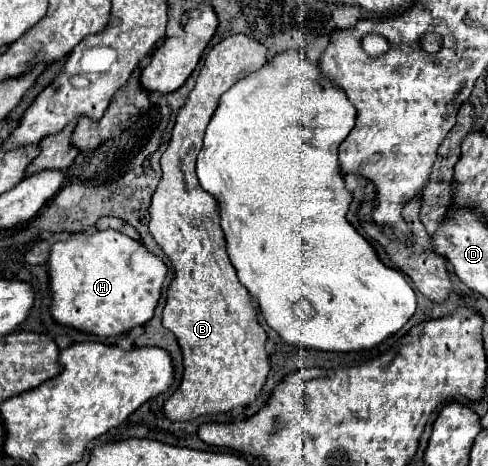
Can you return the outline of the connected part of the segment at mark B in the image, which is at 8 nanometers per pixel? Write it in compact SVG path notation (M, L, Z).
M236 34L218 42L208 52L194 90L178 110L168 148L160 158L162 178L150 204L150 234L176 270L162 322L176 334L184 354L182 384L164 402L164 414L172 422L188 422L198 416L250 406L262 394L270 372L266 332L258 324L248 290L240 284L228 260L218 202L202 190L196 178L196 152L202 148L204 130L218 106L220 94L238 78L258 72L266 62L266 48L248 36Z

